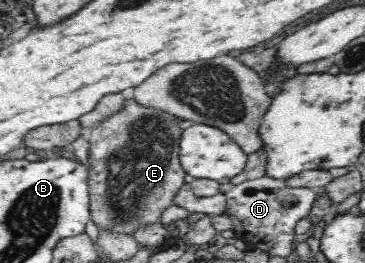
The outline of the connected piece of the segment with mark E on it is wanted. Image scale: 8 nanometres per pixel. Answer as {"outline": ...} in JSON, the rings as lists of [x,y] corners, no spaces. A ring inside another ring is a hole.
{"outline":[[[128,100],[126,107],[106,119],[102,124],[87,132],[89,160],[92,168],[88,174],[91,218],[98,228],[108,227],[114,231],[133,234],[143,222],[156,222],[164,208],[170,207],[173,194],[185,183],[185,172],[179,161],[179,145],[183,128],[172,123],[176,116],[144,108],[134,100]]]}

